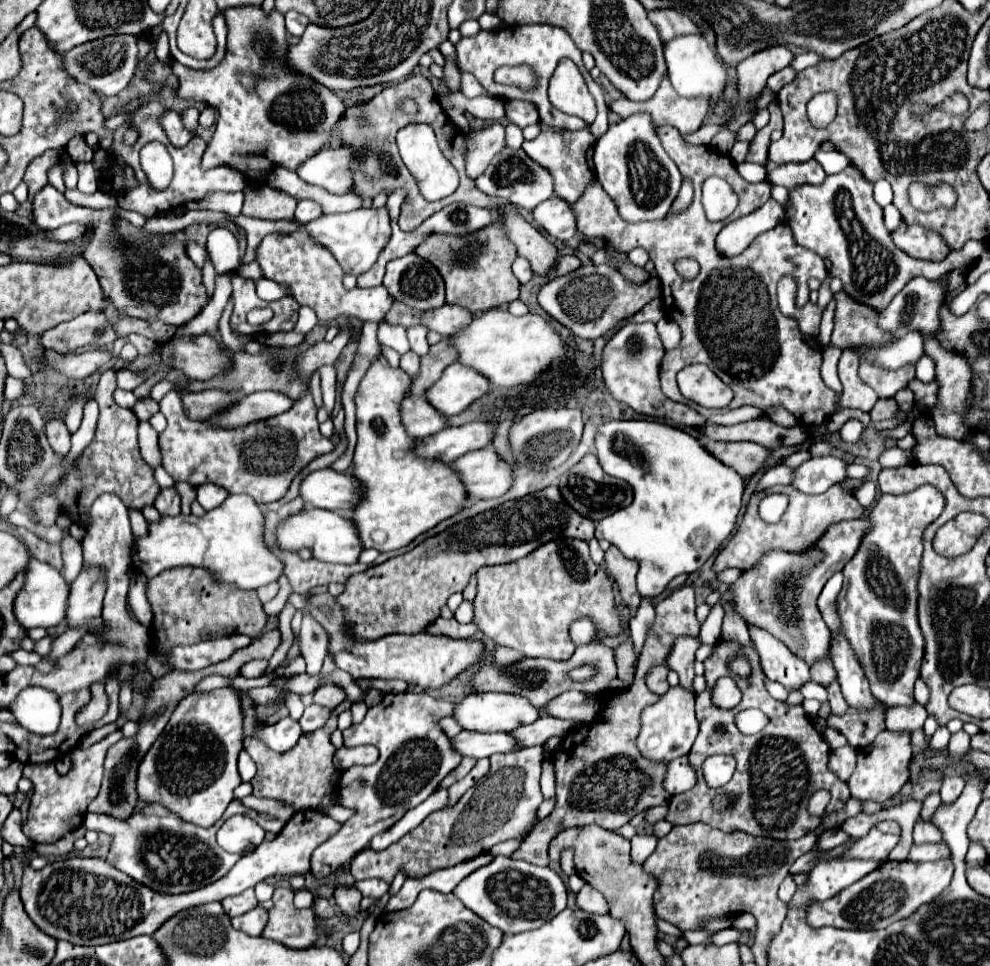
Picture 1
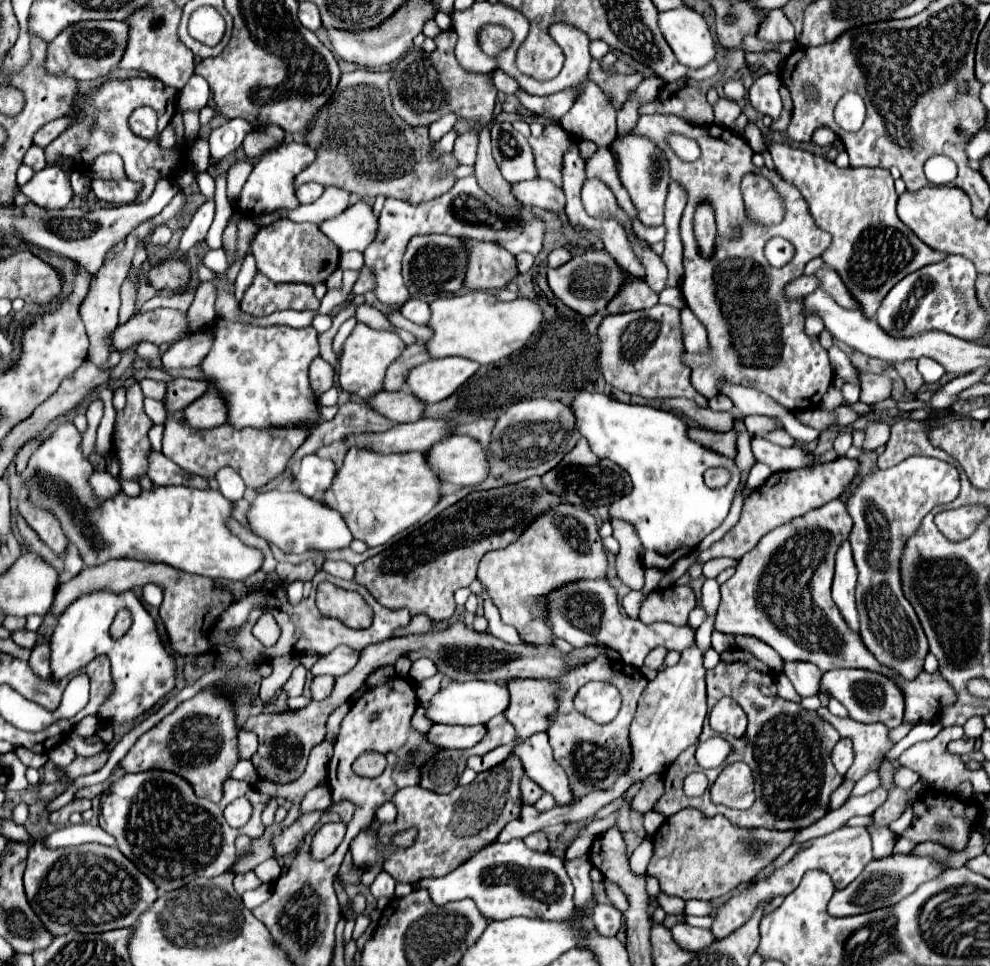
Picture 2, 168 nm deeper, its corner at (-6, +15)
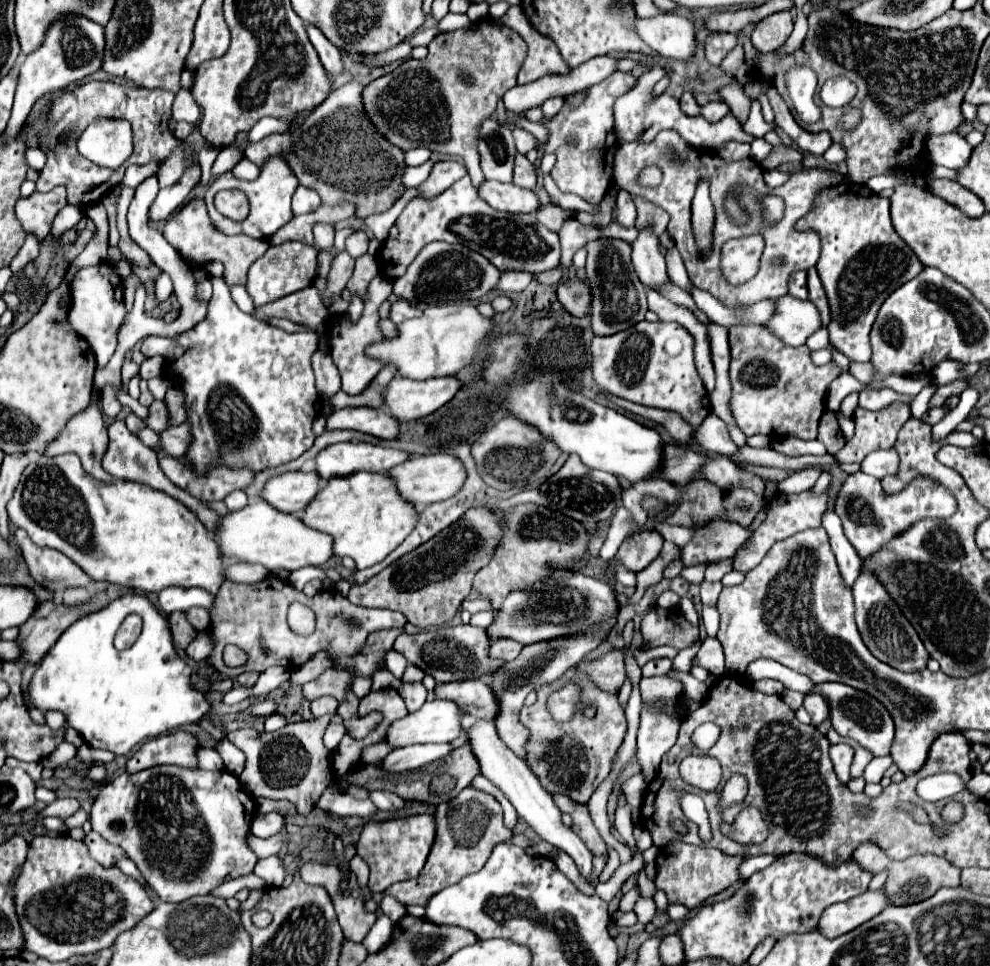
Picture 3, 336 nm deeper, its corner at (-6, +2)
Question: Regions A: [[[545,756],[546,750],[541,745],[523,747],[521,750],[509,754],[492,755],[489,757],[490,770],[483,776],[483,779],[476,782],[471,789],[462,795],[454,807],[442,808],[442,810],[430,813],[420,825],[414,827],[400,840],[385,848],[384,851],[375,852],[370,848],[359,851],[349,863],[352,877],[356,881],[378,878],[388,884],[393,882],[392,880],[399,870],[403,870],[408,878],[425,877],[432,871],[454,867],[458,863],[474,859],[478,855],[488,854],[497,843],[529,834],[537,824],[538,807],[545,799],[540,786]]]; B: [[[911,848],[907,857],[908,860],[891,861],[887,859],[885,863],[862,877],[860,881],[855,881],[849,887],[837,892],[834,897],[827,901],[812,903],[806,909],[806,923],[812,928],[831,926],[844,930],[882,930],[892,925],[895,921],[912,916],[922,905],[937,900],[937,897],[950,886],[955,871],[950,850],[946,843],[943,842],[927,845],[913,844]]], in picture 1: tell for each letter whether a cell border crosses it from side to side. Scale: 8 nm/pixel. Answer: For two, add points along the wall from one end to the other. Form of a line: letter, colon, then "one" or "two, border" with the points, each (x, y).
A: one
B: two, border (950, 858), (944, 857), (938, 860), (927, 861), (908, 860)

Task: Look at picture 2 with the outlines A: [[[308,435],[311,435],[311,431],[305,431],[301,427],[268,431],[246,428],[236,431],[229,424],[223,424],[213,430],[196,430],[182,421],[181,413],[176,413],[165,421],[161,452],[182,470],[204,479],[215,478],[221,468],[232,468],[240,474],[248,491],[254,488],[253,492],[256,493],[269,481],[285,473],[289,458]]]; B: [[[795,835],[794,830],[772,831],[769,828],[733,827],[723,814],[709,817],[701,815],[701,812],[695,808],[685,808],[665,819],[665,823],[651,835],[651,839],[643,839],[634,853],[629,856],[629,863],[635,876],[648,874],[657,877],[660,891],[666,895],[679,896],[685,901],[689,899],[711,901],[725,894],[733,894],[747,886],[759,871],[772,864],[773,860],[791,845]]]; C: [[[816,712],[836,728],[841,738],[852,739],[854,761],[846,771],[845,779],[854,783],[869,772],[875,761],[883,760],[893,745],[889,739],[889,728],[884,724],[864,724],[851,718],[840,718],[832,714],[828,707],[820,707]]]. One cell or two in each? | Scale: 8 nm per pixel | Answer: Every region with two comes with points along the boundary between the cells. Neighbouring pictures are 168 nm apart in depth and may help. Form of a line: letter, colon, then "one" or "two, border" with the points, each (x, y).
A: one
B: two, border (651, 839), (652, 855), (646, 867), (647, 873)
C: one

